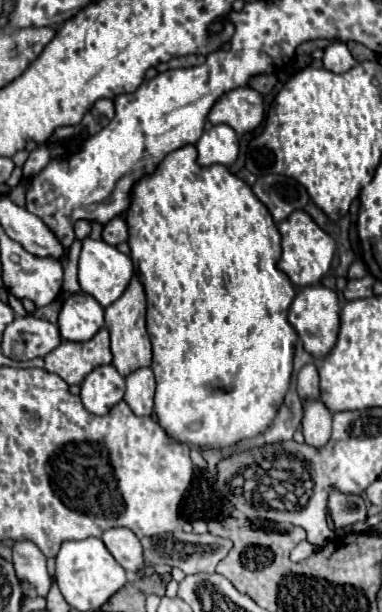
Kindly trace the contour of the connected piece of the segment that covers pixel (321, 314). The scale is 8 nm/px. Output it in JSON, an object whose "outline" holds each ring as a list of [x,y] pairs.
{"outline":[[[306,287],[306,289],[298,291],[296,299],[292,301],[288,319],[294,325],[298,337],[302,339],[304,349],[312,357],[324,359],[332,351],[332,347],[336,345],[336,339],[338,339],[338,327],[340,327],[338,297],[336,297],[334,291],[330,291],[326,287]]]}

